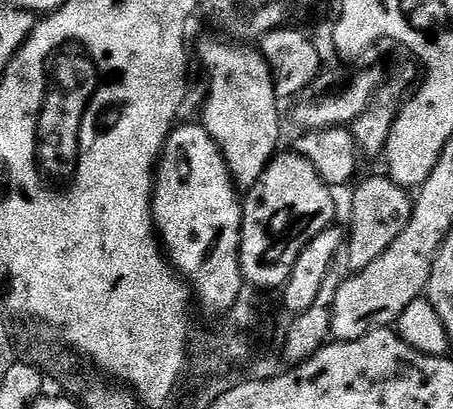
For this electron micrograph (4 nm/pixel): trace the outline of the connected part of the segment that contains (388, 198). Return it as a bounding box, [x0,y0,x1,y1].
[346,175,413,274]

